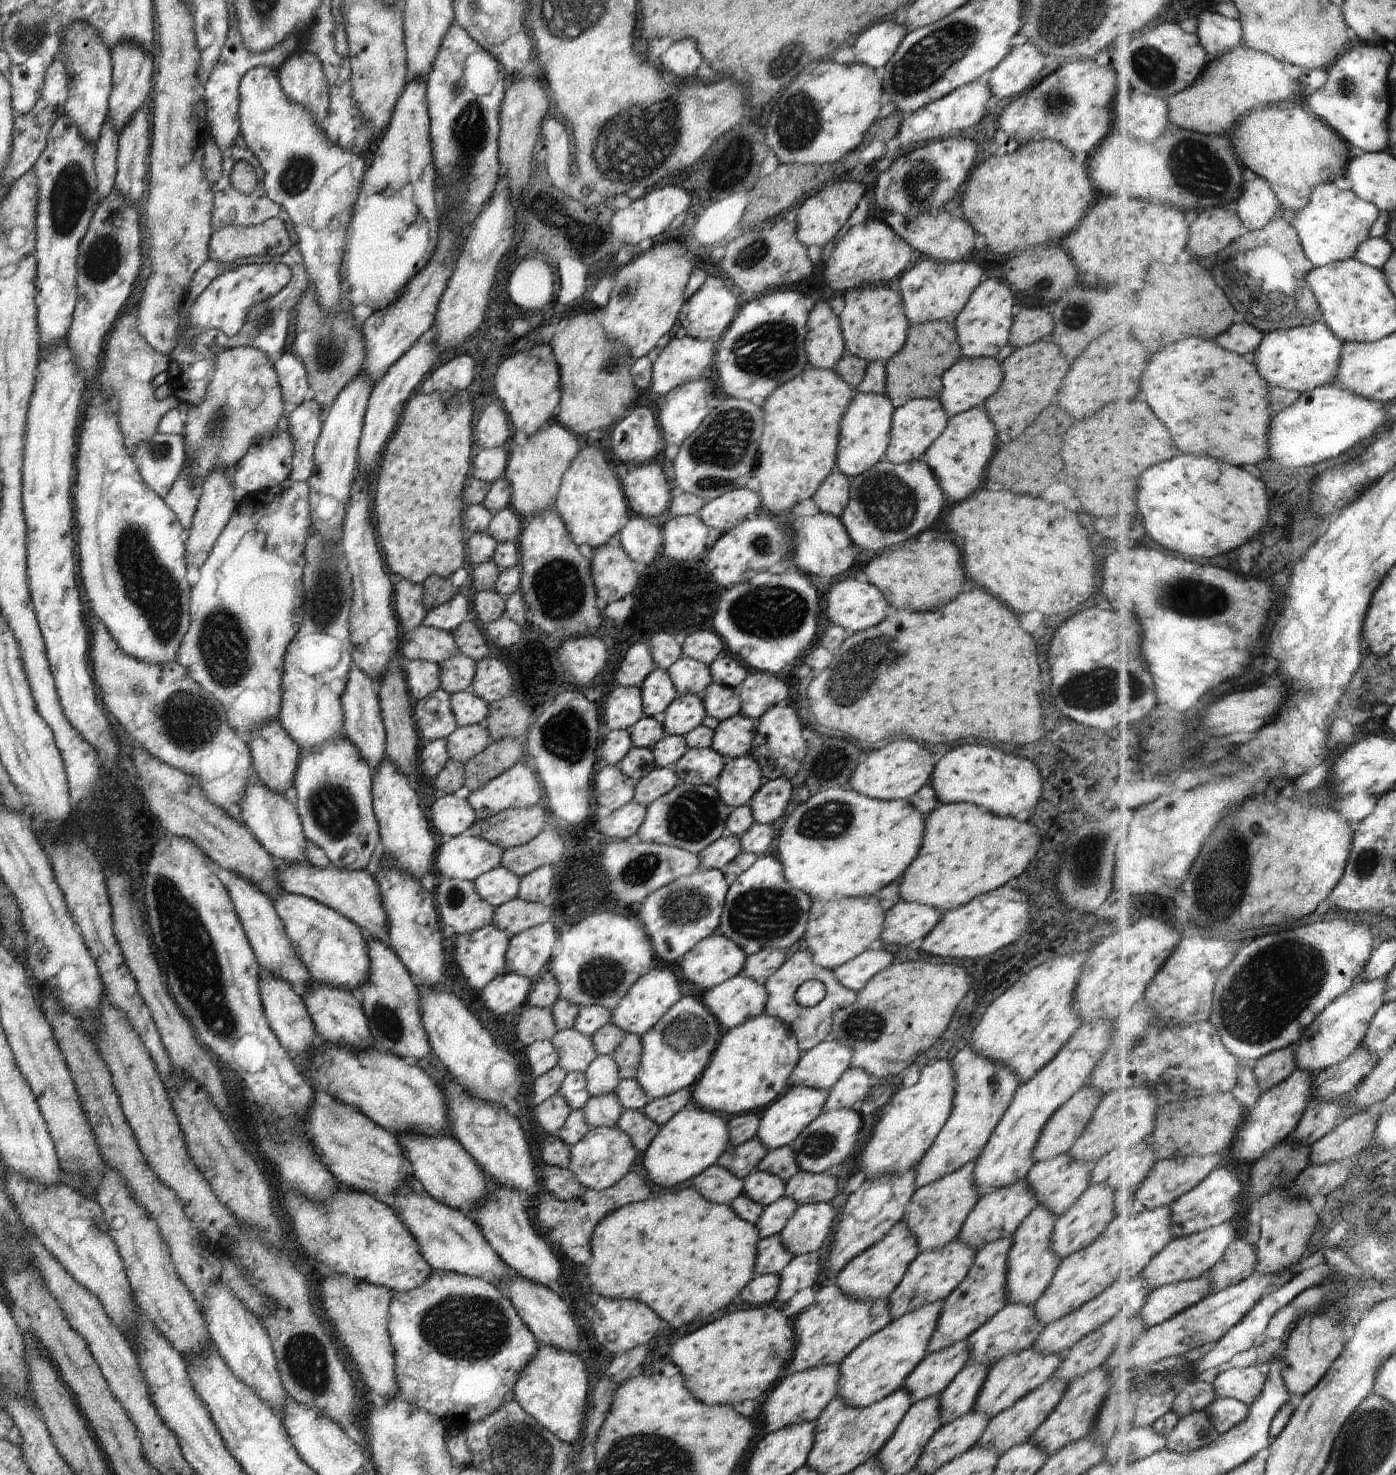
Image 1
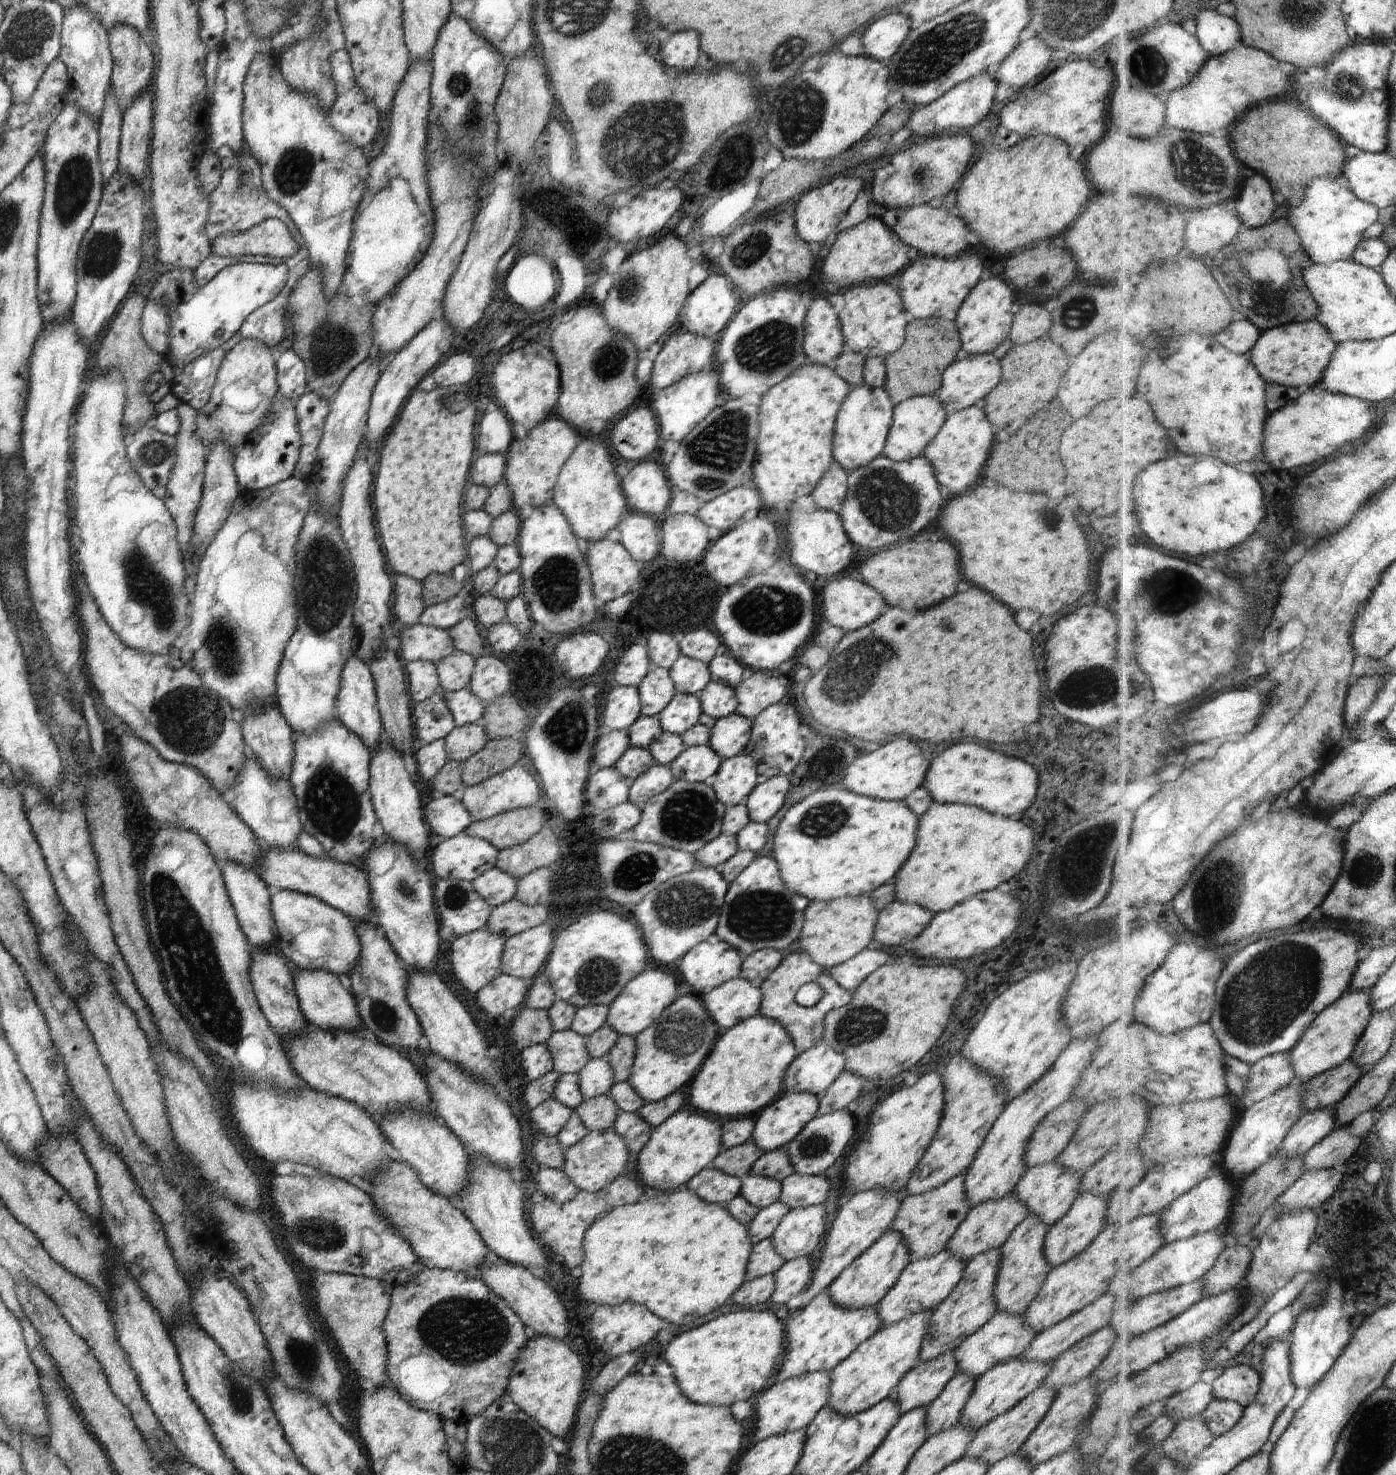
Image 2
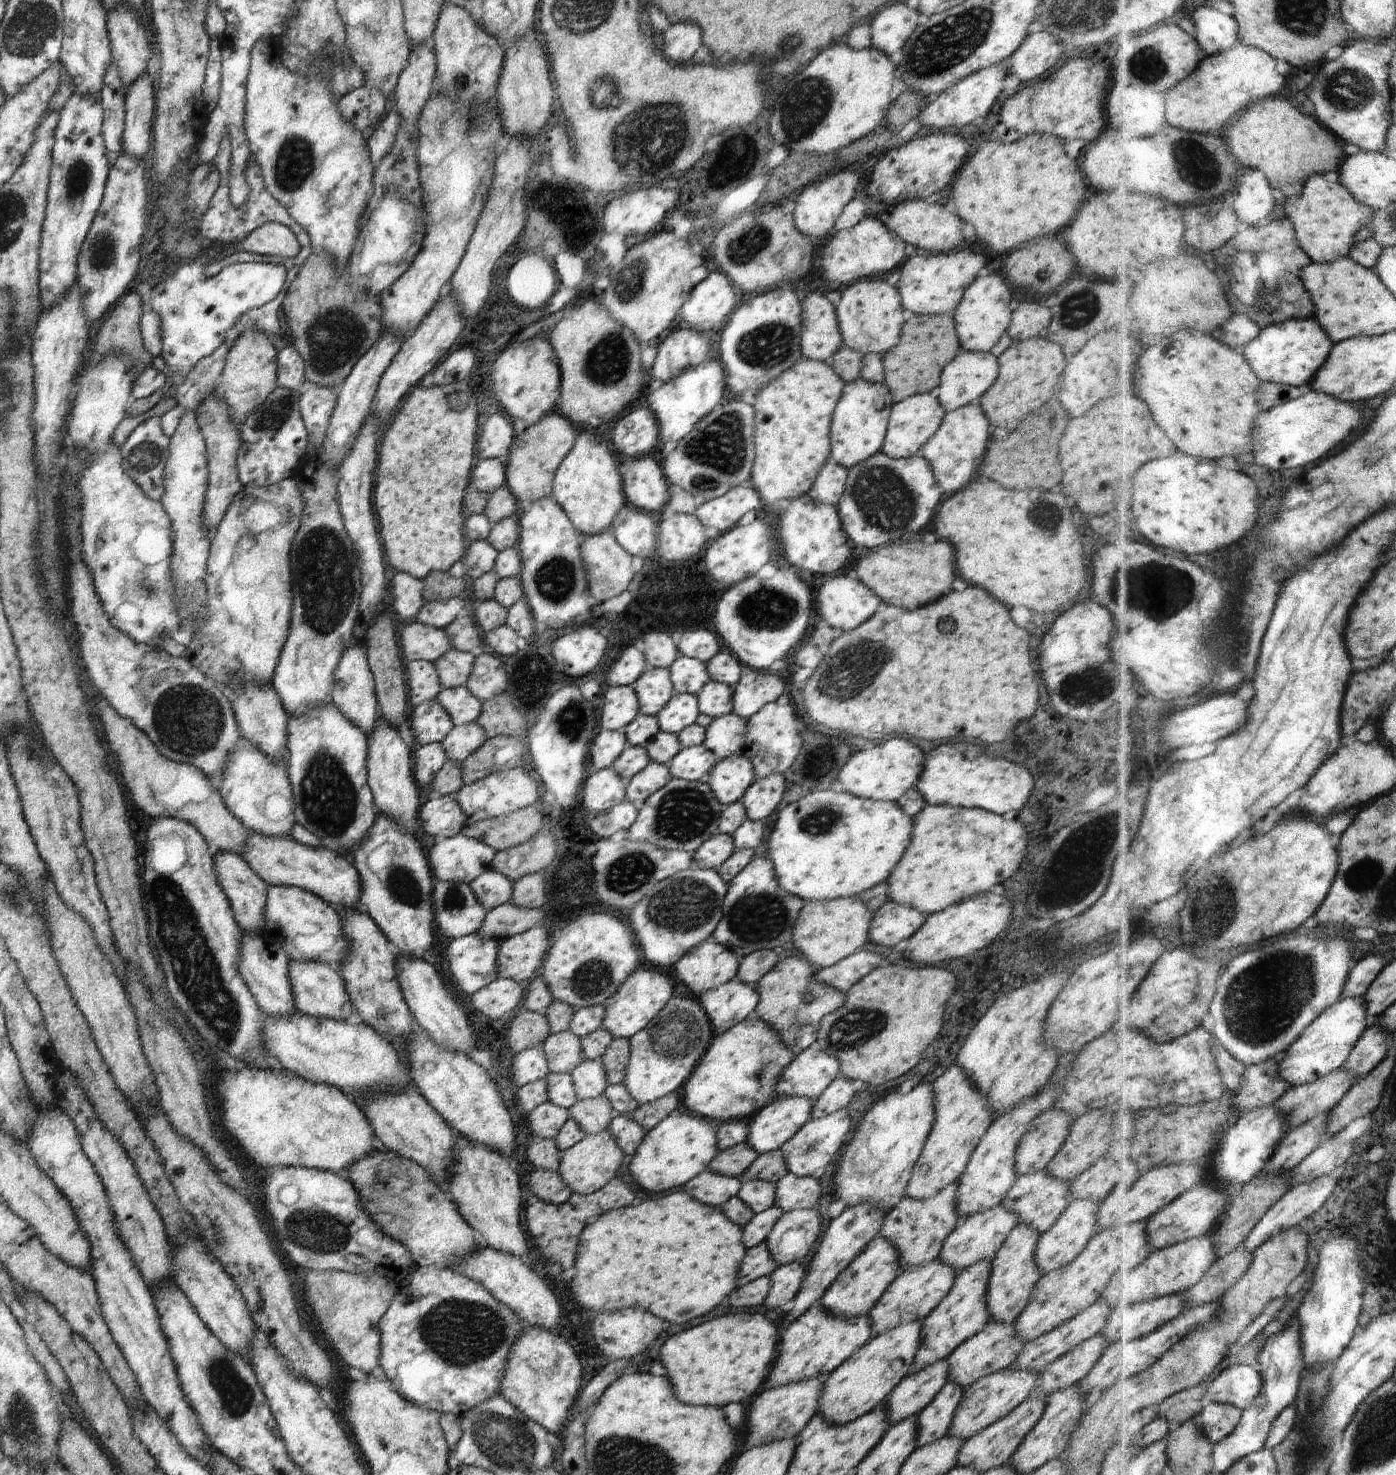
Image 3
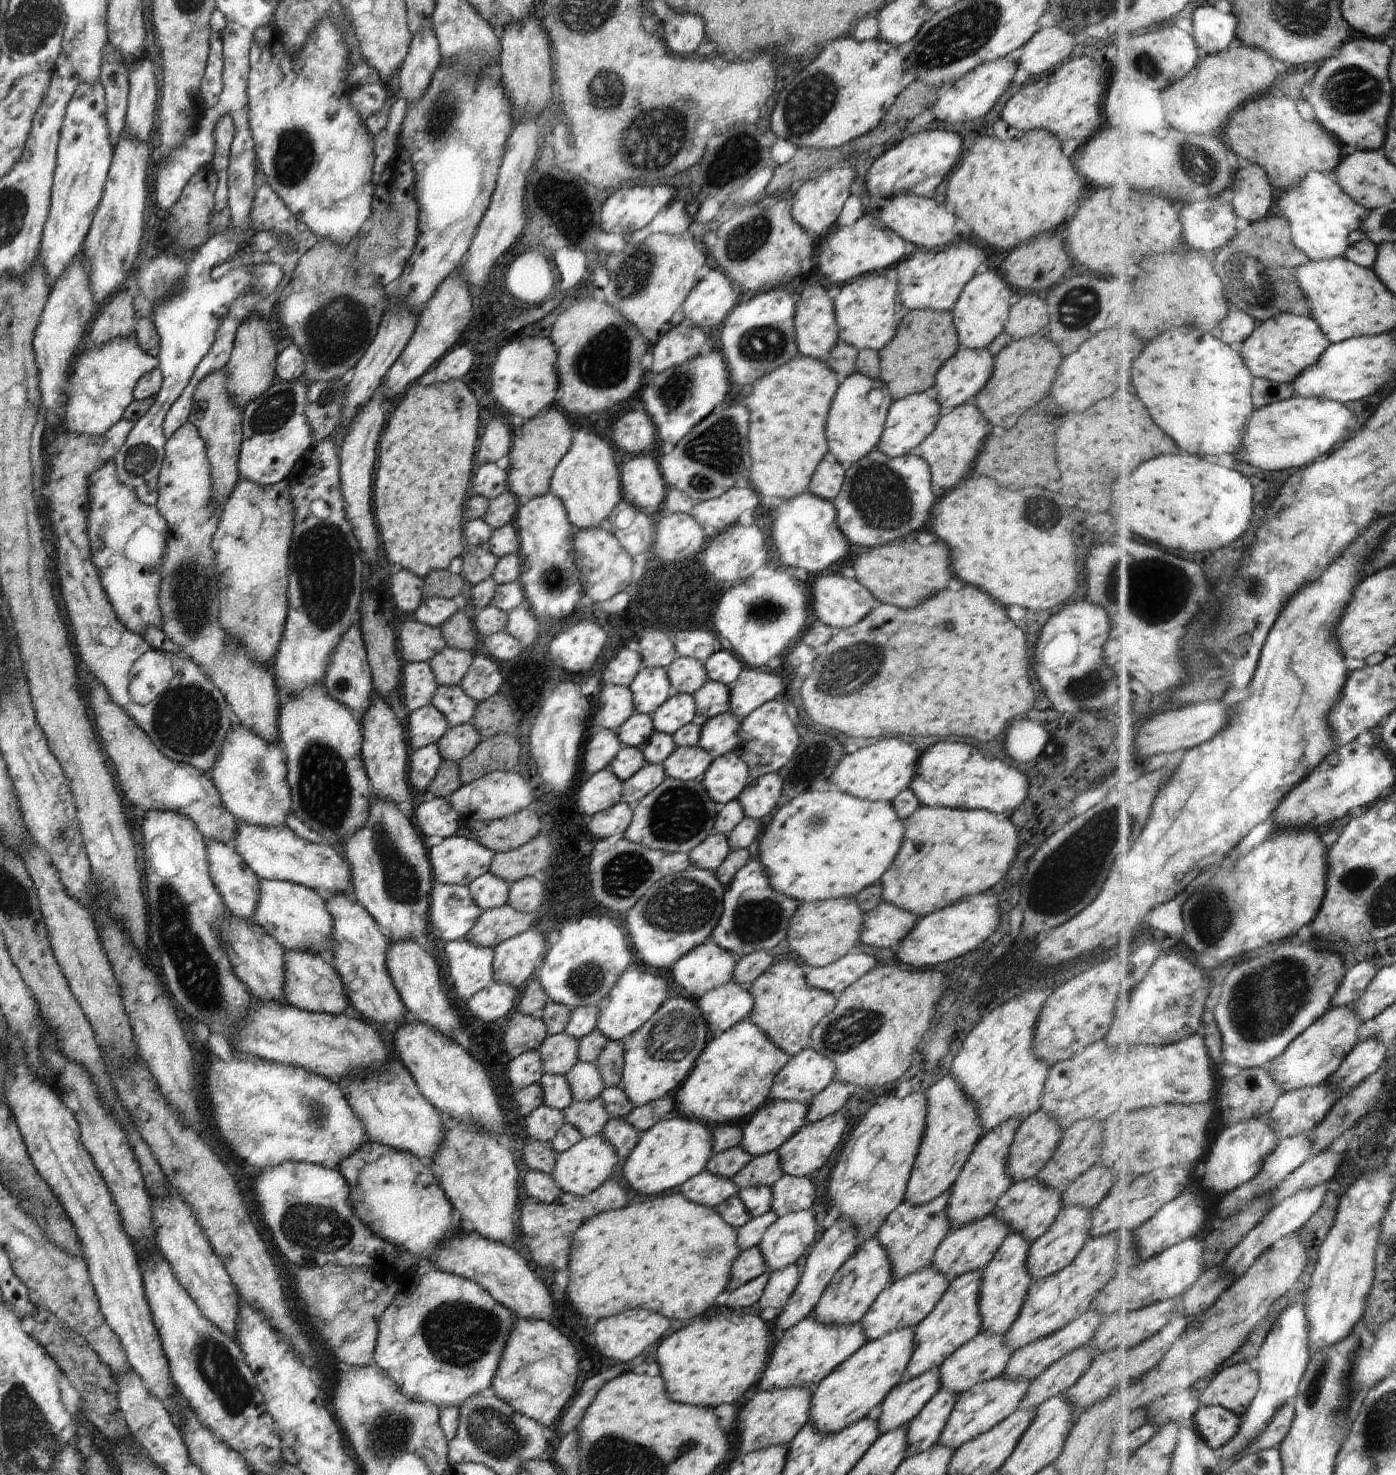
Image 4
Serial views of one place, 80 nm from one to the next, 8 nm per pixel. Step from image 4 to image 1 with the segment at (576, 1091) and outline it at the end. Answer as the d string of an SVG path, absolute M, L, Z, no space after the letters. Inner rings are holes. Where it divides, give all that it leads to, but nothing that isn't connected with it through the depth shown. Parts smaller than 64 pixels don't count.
M598 1055L588 1065L584 1074L586 1088L591 1097L614 1092L621 1081L618 1065L609 1055Z

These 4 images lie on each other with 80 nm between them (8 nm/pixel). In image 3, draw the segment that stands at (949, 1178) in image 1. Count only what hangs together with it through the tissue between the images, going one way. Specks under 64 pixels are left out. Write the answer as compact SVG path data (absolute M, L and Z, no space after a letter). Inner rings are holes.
M958 1181L940 1189L932 1198L924 1200L902 1197L902 1200L889 1210L883 1218L879 1234L899 1253L900 1270L903 1272L939 1258L944 1240L961 1223L962 1218L955 1208Z

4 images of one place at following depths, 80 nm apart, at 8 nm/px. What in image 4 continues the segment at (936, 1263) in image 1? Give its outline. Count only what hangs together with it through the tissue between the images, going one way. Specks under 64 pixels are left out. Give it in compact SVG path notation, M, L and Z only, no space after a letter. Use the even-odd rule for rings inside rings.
M931 1266L924 1267L903 1279L892 1280L880 1292L872 1306L861 1320L864 1329L865 1342L875 1341L891 1332L902 1330L906 1327L914 1328L929 1312L932 1312L944 1291L948 1288L949 1280Z

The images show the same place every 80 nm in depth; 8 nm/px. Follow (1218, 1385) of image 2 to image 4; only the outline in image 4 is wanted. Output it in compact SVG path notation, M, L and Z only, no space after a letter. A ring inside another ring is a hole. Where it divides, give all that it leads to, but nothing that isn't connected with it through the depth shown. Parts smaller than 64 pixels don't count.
M1236 1363L1219 1371L1200 1399L1204 1405L1220 1405L1242 1415L1247 1414L1260 1389L1259 1371L1250 1364Z

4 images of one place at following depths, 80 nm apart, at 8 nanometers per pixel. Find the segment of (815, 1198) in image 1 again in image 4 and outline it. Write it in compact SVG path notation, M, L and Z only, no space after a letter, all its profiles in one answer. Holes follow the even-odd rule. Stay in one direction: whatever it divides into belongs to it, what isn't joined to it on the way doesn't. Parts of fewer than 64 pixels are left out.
M782 1175L782 1178L771 1186L771 1210L781 1217L789 1212L811 1209L816 1198L816 1188L810 1179L811 1176Z

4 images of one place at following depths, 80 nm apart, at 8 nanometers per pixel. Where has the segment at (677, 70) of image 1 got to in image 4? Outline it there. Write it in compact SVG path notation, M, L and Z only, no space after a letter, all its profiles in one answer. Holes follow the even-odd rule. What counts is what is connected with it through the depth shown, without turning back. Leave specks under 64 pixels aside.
M668 12L662 24L666 30L666 44L674 54L694 54L706 36L704 22L696 14Z

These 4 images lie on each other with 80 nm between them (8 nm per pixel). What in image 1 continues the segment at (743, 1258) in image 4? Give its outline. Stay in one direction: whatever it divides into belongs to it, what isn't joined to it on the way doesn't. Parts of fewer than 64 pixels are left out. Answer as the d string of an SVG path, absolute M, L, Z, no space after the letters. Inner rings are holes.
M780 1235L760 1239L757 1244L754 1270L757 1275L779 1275L793 1259L793 1254L784 1250Z

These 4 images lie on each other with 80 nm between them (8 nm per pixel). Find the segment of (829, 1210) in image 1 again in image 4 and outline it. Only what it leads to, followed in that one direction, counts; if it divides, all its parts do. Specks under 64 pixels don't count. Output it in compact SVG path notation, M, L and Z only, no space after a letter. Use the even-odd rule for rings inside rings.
M811 1209L789 1212L778 1217L758 1243L768 1273L796 1264L820 1231L820 1223Z

